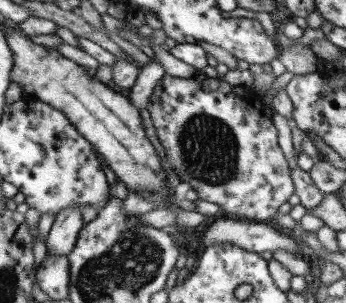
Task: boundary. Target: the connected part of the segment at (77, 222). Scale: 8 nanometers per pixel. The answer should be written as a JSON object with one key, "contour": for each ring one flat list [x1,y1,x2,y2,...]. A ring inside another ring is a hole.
{"contour":[[63,210,56,216,56,222,51,227,45,240,46,251,54,255,69,257,74,251,74,245,84,227,84,219,79,210]]}

